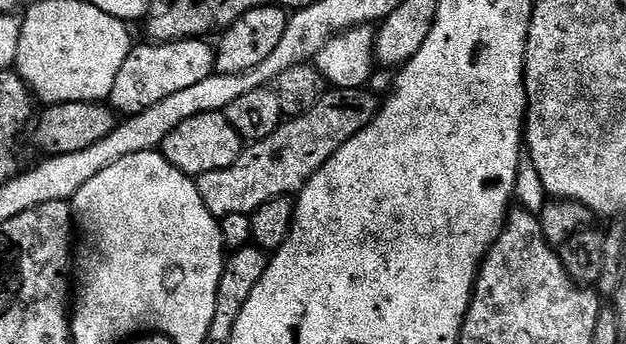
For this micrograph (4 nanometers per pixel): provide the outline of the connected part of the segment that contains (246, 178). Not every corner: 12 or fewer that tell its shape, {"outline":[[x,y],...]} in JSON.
{"outline":[[367,88],[309,112],[198,175],[214,218],[250,215],[306,182],[373,121]]}

